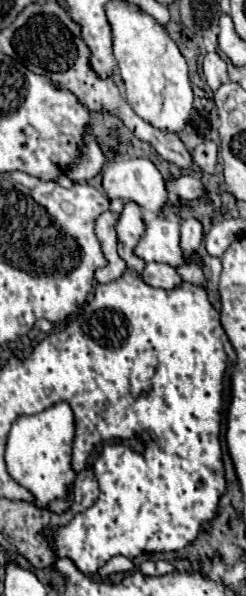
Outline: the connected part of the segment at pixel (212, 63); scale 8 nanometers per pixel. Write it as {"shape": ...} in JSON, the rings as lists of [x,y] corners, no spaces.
{"shape":[[[216,51],[206,53],[206,57],[204,57],[204,75],[206,75],[208,85],[210,85],[212,91],[216,91],[222,83],[228,81],[226,61]]]}

